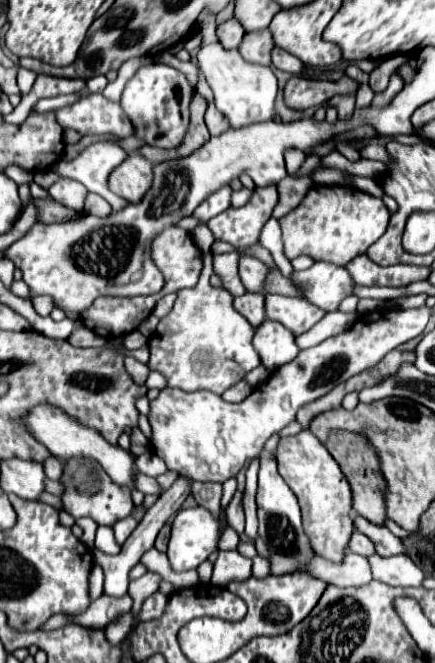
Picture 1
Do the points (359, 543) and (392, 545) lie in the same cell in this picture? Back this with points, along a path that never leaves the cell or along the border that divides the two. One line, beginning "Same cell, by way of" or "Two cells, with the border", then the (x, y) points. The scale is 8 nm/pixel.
Two cells, with the border (354, 514), (354, 528), (370, 538), (374, 543), (375, 553)

